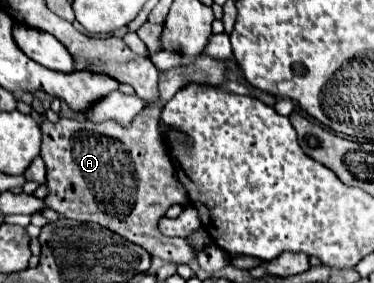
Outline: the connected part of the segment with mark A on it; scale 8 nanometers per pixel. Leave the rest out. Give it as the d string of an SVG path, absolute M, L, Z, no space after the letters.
M198 57L190 65L174 67L170 71L164 71L158 79L158 91L160 97L156 103L144 107L128 127L122 127L118 121L104 121L104 123L92 123L88 119L76 121L76 119L60 119L56 125L50 121L42 123L42 151L40 157L46 163L48 175L46 175L46 185L50 189L50 195L44 199L48 201L48 207L54 209L56 213L84 221L84 223L98 223L120 237L128 241L136 241L136 245L142 245L148 249L154 257L160 257L164 261L174 261L174 263L188 263L196 251L186 243L186 239L181 237L166 237L158 231L158 219L164 215L164 211L174 204L189 204L186 190L180 181L176 181L172 161L164 149L164 139L162 133L158 131L158 119L162 105L178 93L184 83L210 83L210 85L222 85L228 81L226 75L228 67L222 59L212 59L212 57Z

